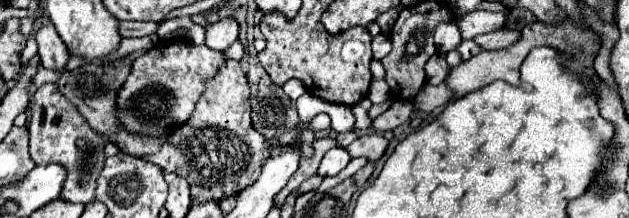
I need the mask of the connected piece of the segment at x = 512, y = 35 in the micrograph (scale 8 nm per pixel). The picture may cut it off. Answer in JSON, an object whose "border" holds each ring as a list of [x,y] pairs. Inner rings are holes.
{"border":[[[503,27],[495,32],[477,35],[474,40],[483,50],[499,50],[515,44],[520,37],[521,32],[519,30]]]}

